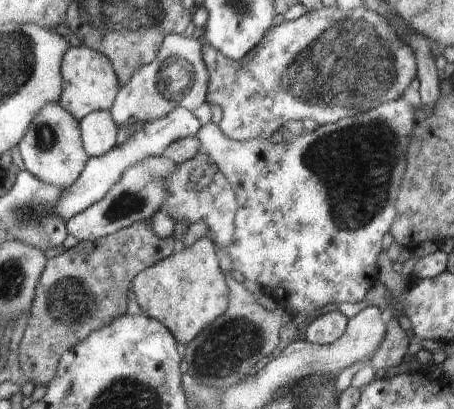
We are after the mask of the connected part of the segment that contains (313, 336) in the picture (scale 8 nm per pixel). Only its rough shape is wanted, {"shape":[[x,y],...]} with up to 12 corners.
{"shape":[[335,308],[311,320],[303,340],[331,345],[346,332]]}

